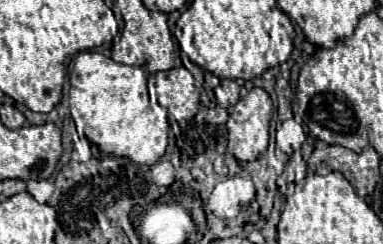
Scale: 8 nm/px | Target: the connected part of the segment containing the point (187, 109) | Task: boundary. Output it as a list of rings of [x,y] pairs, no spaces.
[[[187,68],[157,72],[155,80],[159,104],[167,108],[170,119],[177,122],[188,121],[197,114],[199,94],[195,90],[195,78]]]

